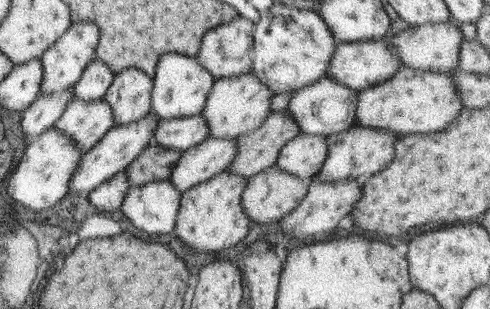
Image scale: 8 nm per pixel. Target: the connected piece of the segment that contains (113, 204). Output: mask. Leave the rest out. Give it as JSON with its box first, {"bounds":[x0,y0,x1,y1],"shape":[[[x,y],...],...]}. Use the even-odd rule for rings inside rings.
{"bounds":[89,171,130,213],"shape":[[[125,171],[117,172],[89,193],[89,202],[105,213],[117,210],[130,189]]]}

